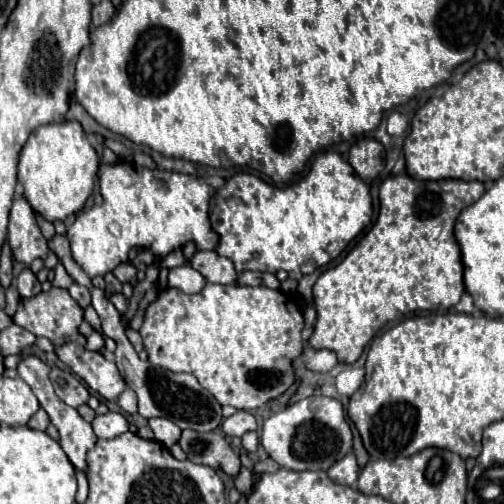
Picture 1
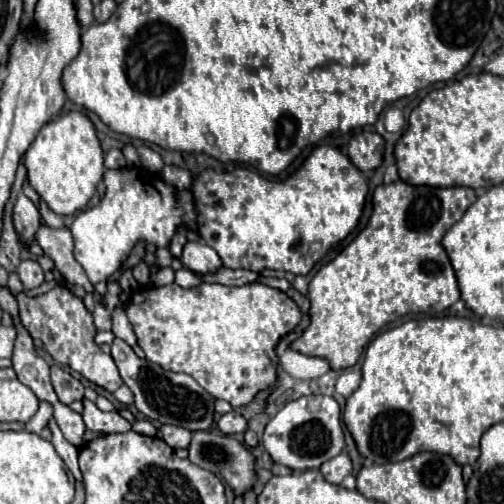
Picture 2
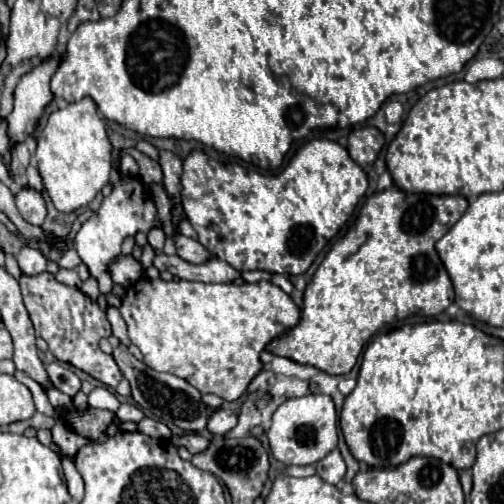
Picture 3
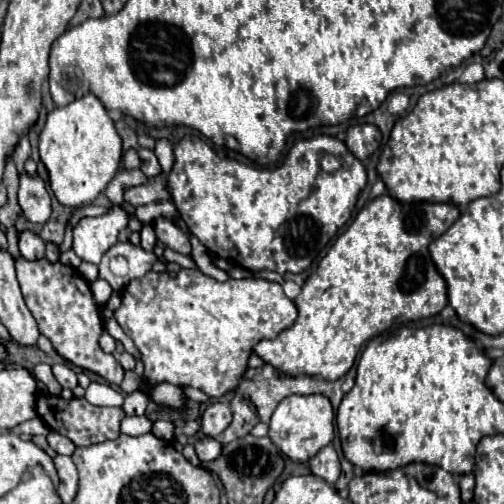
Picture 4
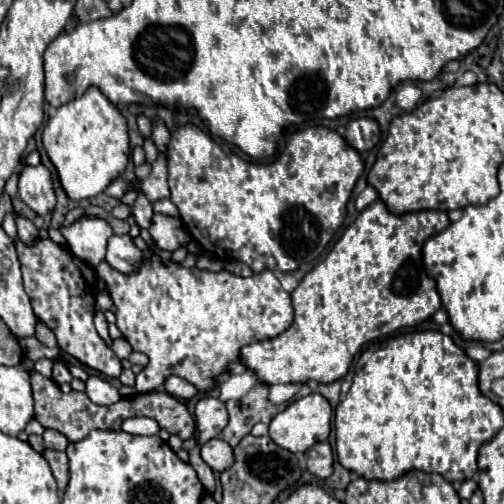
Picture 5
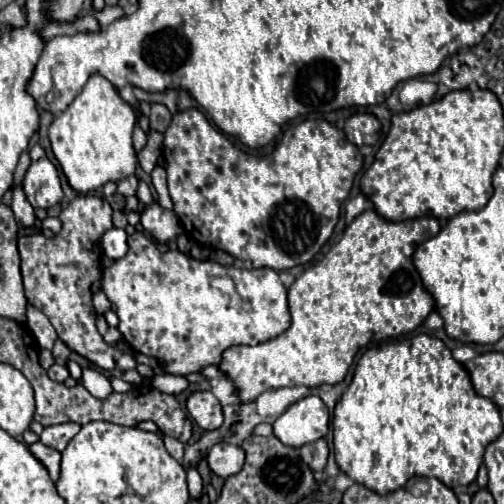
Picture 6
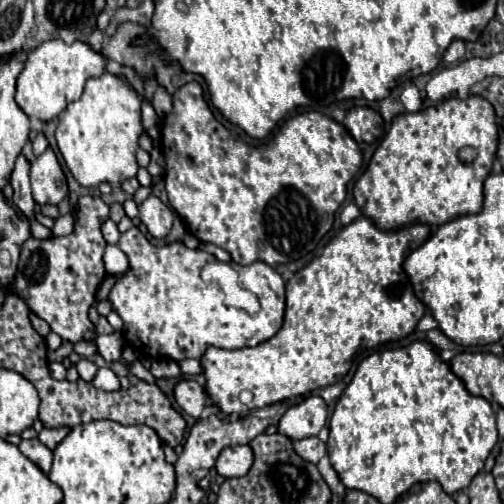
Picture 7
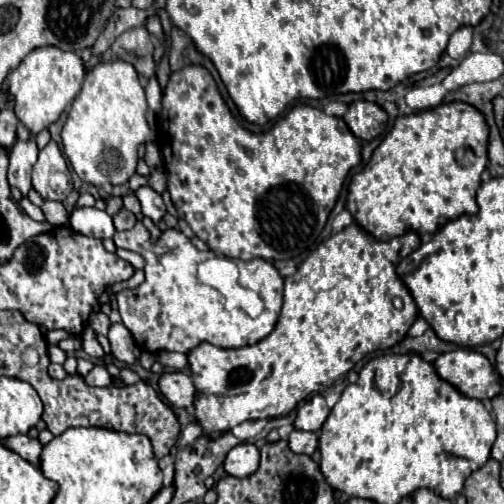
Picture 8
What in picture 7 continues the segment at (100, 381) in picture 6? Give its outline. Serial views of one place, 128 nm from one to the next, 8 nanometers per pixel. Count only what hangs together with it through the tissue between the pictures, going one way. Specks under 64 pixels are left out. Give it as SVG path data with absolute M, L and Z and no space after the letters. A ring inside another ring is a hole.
M82 358L82 360L76 364L76 368L78 368L78 374L80 374L80 378L82 378L84 382L92 384L92 380L94 380L94 376L96 376L96 372L98 372L98 366L96 366L94 362L90 362L90 360Z

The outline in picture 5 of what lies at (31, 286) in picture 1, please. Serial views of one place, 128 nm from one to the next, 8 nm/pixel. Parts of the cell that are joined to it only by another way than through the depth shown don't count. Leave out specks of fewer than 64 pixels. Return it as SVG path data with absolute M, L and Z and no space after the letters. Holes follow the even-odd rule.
M16 216L16 226L18 226L18 240L22 240L24 244L36 244L38 228L30 220Z

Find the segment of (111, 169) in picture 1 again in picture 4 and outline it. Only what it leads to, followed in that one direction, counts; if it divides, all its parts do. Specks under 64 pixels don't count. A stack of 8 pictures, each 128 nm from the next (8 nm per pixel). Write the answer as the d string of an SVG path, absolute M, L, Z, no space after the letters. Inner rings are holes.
M114 204L102 216L80 220L74 228L72 250L78 254L80 260L100 264L102 256L118 242L118 232L128 226L130 218L132 214ZM92 282L90 288L92 288L92 294L94 294L94 300L96 300L100 306L108 302L108 298L110 298L110 294L112 294L112 288L110 288L108 282Z

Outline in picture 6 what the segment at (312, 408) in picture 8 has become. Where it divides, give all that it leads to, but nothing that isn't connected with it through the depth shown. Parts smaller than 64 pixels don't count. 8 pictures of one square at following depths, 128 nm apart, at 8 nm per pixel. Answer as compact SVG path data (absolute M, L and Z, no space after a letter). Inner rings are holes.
M306 396L278 416L272 426L274 436L282 444L300 448L326 436L330 428L330 412L318 396Z

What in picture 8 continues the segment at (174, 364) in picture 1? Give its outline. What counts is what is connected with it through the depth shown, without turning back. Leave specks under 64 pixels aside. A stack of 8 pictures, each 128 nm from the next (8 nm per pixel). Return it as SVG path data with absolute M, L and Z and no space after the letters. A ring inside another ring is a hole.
M136 222L134 228L116 232L114 244L138 252L146 260L146 280L134 290L122 290L116 294L122 322L142 350L150 354L162 350L188 354L202 342L220 348L242 348L260 342L274 330L282 310L284 280L270 262L262 258L248 262L240 260L242 287L238 259L218 256L214 252L208 258L208 252L200 252L180 230L166 230L156 244L150 244L148 230L142 222Z

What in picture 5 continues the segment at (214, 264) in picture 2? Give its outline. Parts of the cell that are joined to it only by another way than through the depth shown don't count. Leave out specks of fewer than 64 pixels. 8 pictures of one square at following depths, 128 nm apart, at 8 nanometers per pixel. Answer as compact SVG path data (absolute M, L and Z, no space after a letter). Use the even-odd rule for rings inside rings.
M156 214L152 218L152 226L150 226L148 232L154 238L154 242L162 250L168 250L168 252L178 250L180 246L188 244L188 240L190 240L190 236L188 236L182 220L170 218L170 216L162 216L162 214Z

